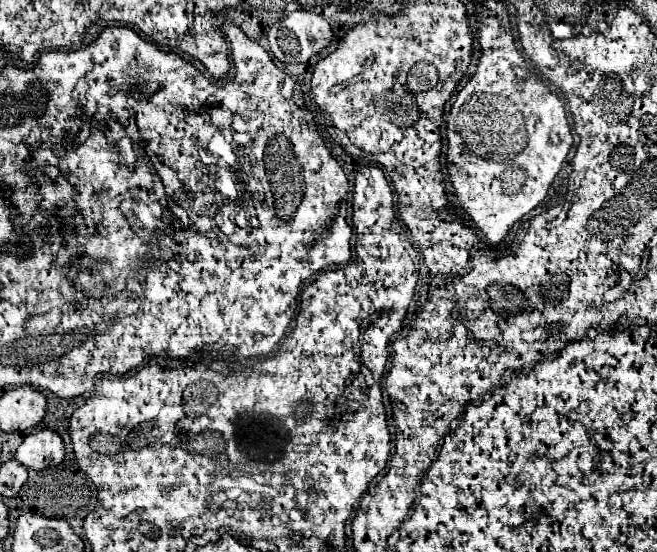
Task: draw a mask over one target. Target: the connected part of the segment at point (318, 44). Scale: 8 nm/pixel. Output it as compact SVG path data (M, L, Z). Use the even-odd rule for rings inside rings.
M295 11L271 27L267 39L279 63L309 63L331 45L335 33L321 15Z

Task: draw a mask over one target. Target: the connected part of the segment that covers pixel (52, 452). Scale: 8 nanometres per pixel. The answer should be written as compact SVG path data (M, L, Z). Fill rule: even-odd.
M41 429L27 435L15 453L15 459L29 469L55 467L63 461L63 457L65 457L63 439L53 429Z

